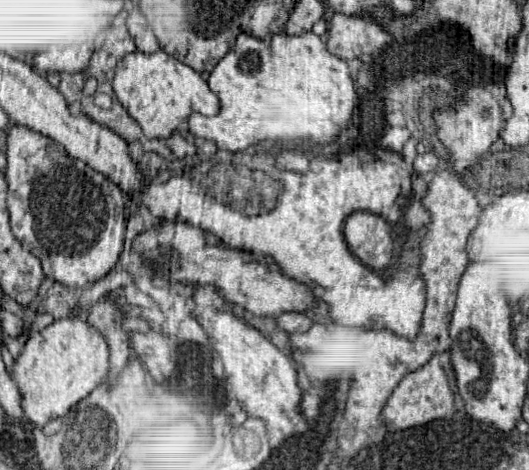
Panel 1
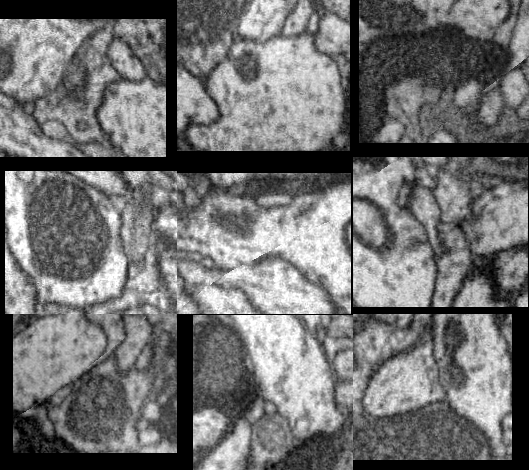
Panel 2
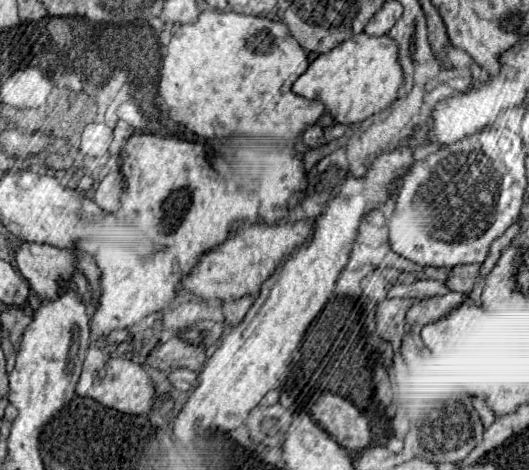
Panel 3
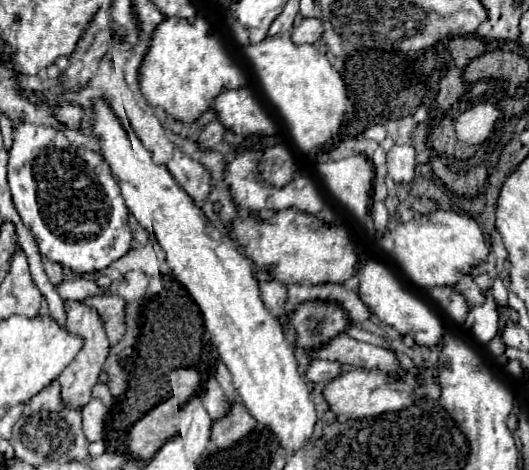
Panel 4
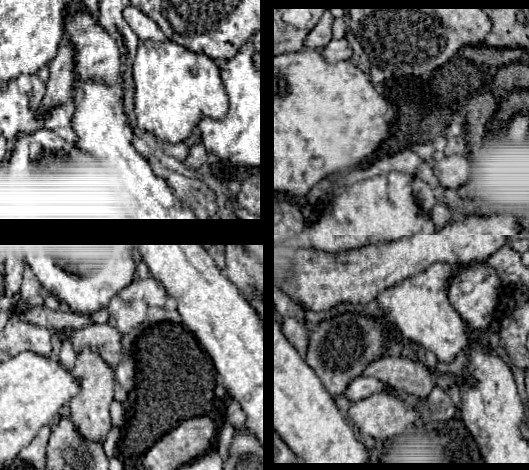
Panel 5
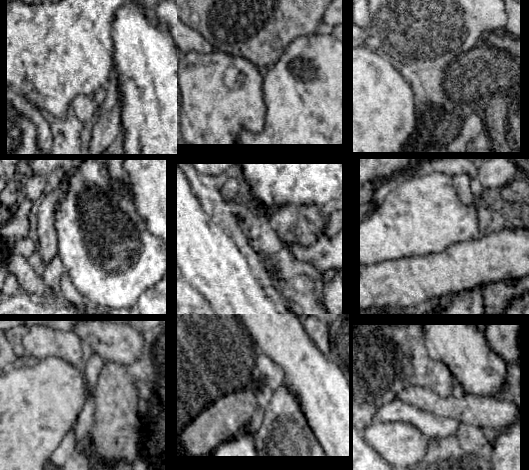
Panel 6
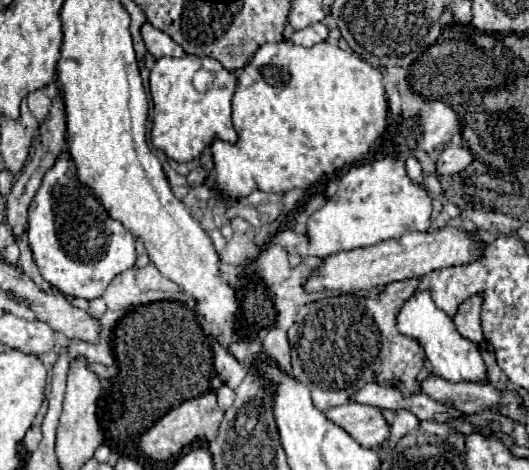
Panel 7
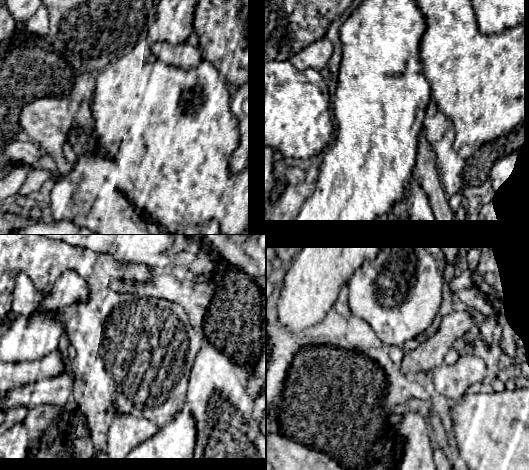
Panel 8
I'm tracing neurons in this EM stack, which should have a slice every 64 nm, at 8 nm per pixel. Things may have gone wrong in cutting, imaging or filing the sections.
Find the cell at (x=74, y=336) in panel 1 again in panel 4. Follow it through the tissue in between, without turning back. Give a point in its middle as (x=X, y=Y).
(x=17, y=359)

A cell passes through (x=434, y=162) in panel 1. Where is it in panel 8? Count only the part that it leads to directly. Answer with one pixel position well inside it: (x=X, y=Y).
(x=25, y=153)

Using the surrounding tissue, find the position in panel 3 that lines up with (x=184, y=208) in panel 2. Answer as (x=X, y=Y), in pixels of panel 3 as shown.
(x=324, y=157)

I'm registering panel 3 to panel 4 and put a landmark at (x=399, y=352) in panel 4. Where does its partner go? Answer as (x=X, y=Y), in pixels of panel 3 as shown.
(x=115, y=350)

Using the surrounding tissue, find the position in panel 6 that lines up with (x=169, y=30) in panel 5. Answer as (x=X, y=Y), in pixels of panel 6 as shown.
(x=211, y=40)

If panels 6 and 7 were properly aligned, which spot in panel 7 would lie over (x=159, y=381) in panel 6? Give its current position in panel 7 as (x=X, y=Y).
(x=129, y=366)

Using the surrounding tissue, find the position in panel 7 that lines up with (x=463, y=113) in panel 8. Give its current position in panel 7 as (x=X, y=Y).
(x=16, y=88)

